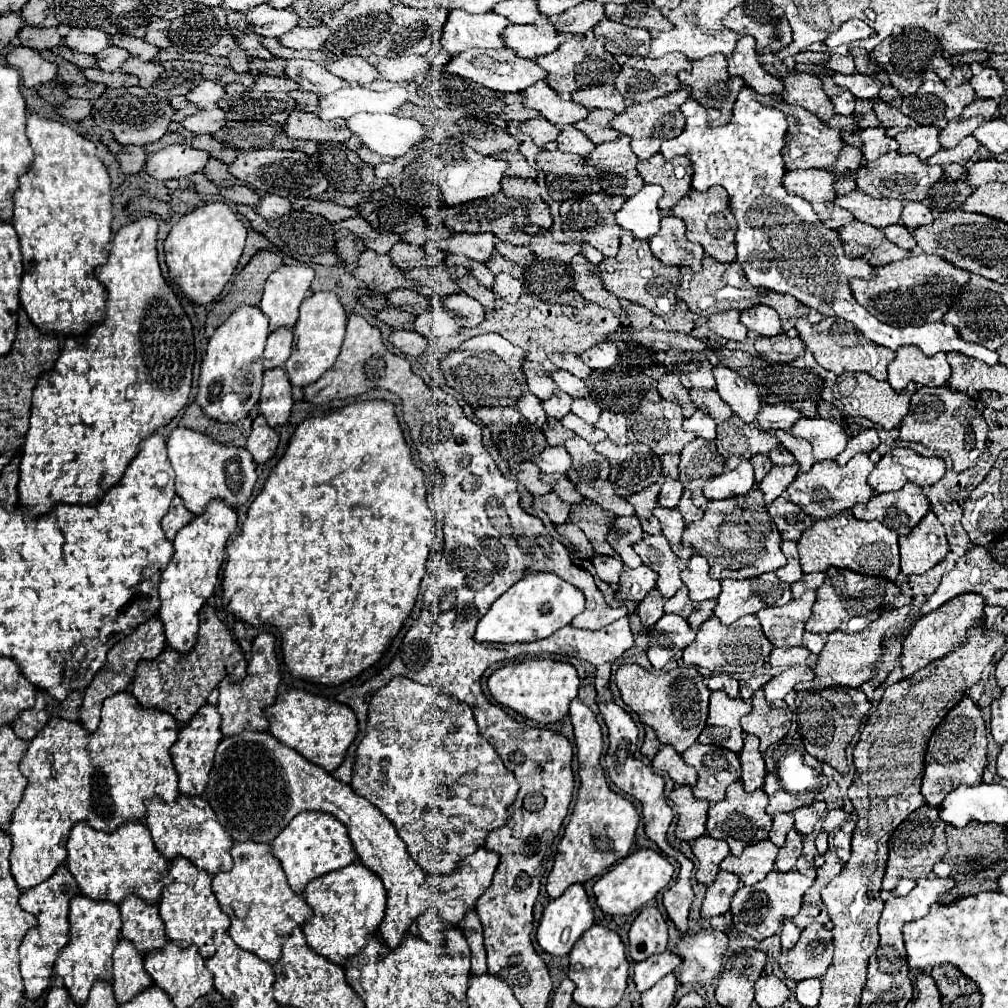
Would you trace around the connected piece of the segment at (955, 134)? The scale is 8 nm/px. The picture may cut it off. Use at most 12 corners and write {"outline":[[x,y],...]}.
{"outline":[[955,117],[939,133],[941,149],[955,147],[985,119]]}

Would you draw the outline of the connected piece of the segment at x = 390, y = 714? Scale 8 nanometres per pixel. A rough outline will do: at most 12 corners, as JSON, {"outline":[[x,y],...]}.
{"outline":[[395,677],[351,787],[429,875],[507,823],[519,783],[473,711]]}

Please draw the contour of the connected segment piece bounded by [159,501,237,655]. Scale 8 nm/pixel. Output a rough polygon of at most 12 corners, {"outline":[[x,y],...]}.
{"outline":[[211,501],[161,573],[167,647],[187,655],[237,513]]}

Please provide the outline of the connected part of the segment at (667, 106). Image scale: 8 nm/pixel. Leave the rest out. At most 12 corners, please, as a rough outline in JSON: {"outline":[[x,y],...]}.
{"outline":[[689,89],[629,103],[611,129],[631,137],[639,159],[683,131]]}

